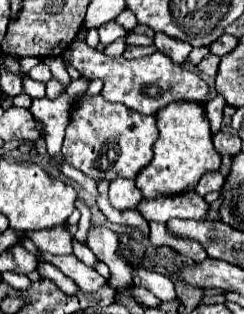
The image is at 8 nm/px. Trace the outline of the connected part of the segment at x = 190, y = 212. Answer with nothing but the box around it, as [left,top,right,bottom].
[136,190,208,224]

